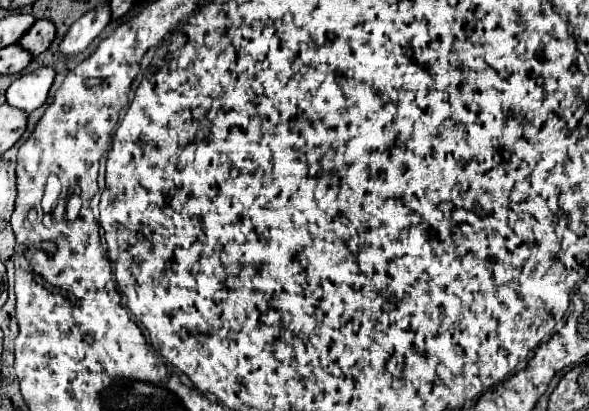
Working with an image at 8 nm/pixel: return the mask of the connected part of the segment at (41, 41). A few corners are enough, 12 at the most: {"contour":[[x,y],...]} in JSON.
{"contour":[[35,21],[17,41],[31,55],[39,55],[55,37],[51,21]]}

